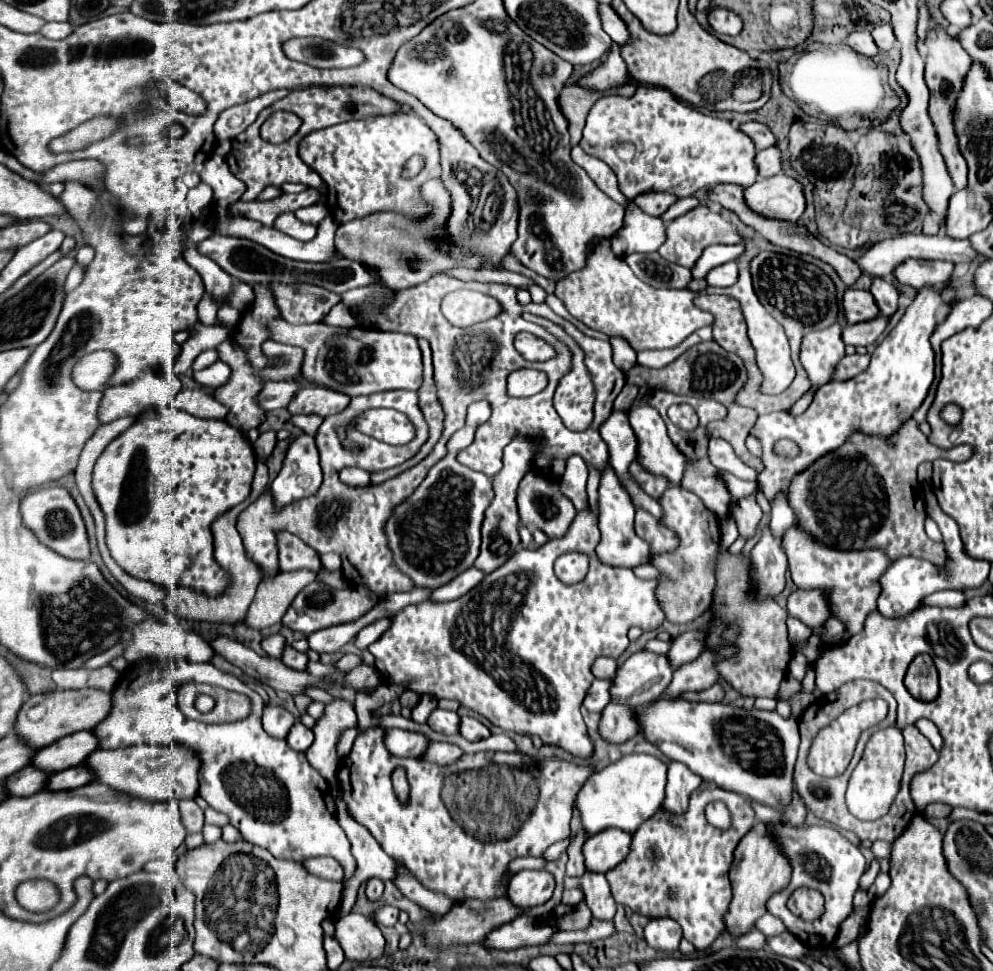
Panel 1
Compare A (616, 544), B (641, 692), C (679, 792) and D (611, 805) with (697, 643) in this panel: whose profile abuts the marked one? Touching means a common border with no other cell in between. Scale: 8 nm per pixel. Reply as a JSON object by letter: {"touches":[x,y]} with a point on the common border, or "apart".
{"A":"apart","B":{"touches":[668,662]},"C":"apart","D":"apart"}

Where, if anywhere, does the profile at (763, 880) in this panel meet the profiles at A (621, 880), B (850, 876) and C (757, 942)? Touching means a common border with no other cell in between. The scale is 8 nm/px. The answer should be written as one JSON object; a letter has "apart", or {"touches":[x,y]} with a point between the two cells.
{"A":{"touches":[729,878]},"B":{"touches":[790,864]},"C":{"touches":[744,933]}}

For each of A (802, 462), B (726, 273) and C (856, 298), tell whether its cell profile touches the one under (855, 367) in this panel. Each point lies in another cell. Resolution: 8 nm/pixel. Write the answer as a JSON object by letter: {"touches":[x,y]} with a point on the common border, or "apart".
{"A":{"touches":[853,376]},"B":"apart","C":"apart"}

